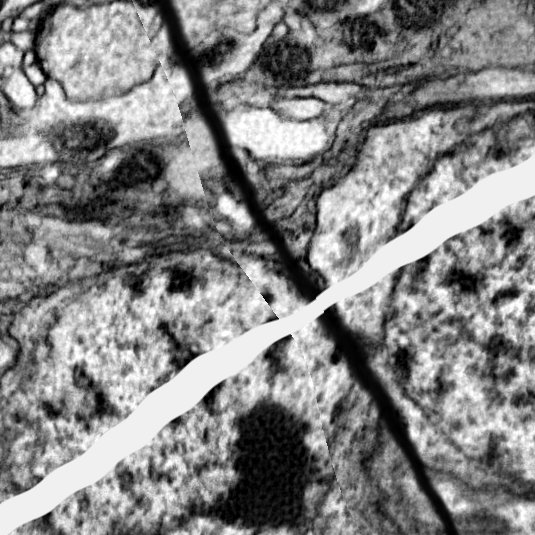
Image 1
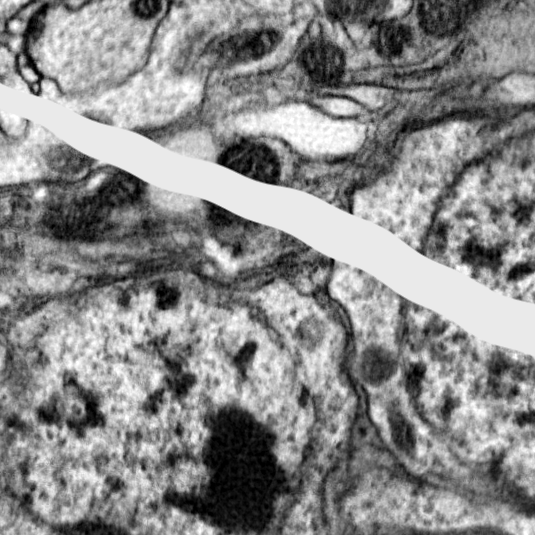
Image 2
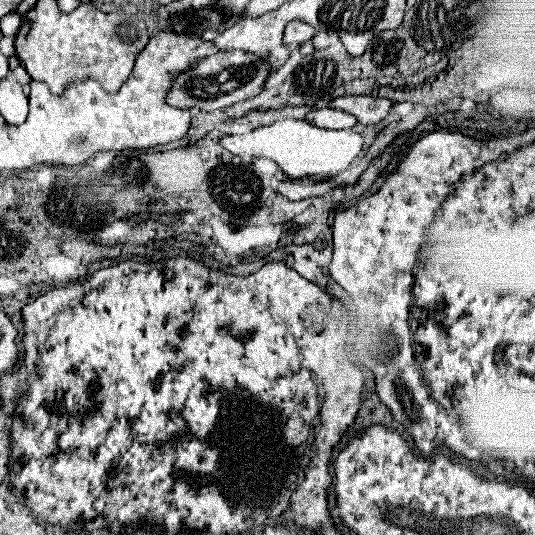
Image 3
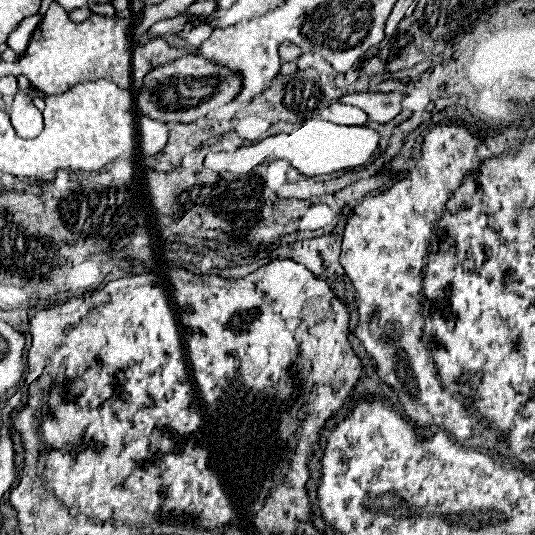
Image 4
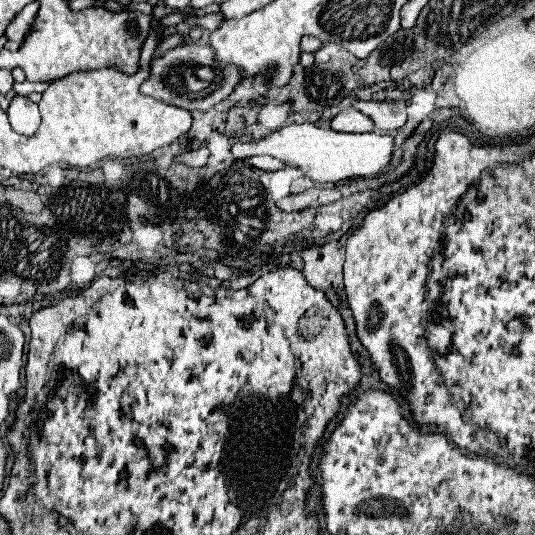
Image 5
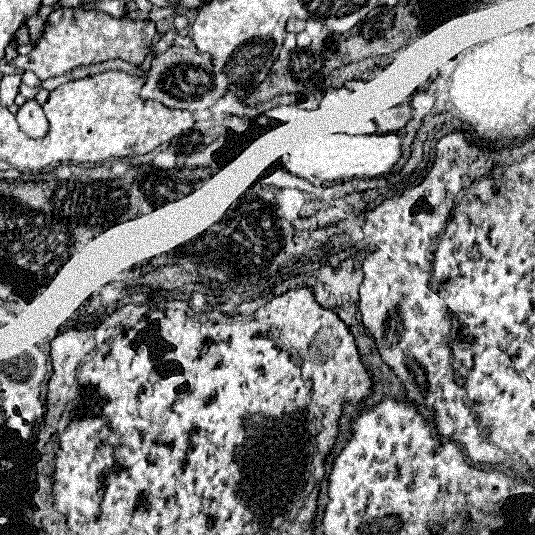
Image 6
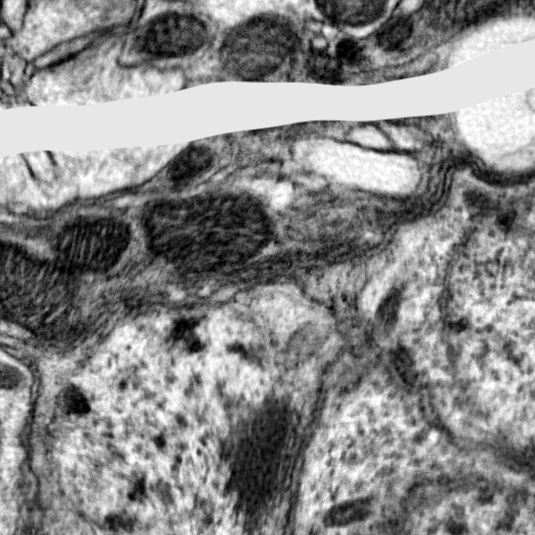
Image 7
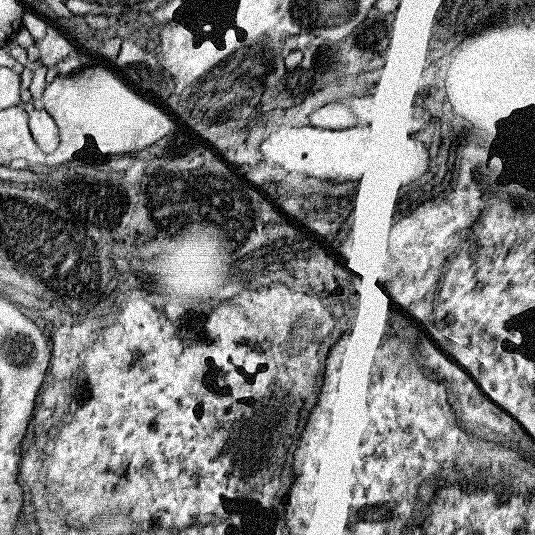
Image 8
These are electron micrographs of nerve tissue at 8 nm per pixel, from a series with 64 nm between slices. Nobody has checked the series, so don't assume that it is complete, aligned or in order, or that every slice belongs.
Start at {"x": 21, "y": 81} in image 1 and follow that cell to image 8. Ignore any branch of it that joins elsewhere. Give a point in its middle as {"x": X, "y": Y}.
{"x": 44, "y": 132}

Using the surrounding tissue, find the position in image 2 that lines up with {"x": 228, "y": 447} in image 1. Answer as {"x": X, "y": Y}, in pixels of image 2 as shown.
{"x": 200, "y": 443}

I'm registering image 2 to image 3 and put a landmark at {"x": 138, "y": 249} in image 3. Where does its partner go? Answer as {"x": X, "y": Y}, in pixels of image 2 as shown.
{"x": 135, "y": 269}

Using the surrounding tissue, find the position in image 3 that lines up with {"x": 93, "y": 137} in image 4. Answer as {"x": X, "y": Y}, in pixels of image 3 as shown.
{"x": 79, "y": 129}

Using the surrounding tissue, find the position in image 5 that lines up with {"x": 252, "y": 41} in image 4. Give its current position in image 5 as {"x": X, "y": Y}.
{"x": 269, "y": 29}

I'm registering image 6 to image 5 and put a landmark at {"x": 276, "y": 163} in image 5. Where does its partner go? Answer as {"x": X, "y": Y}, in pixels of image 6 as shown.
{"x": 291, "y": 180}

